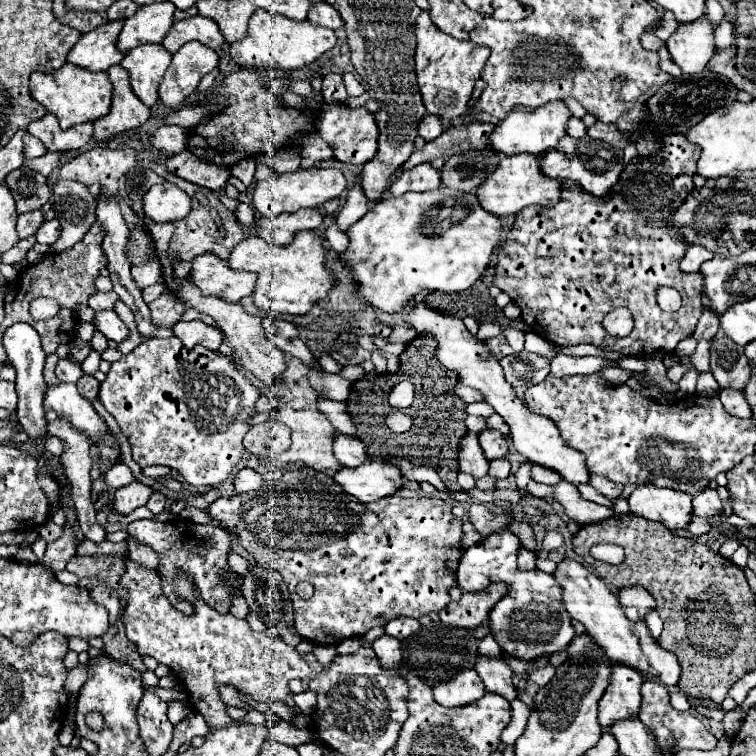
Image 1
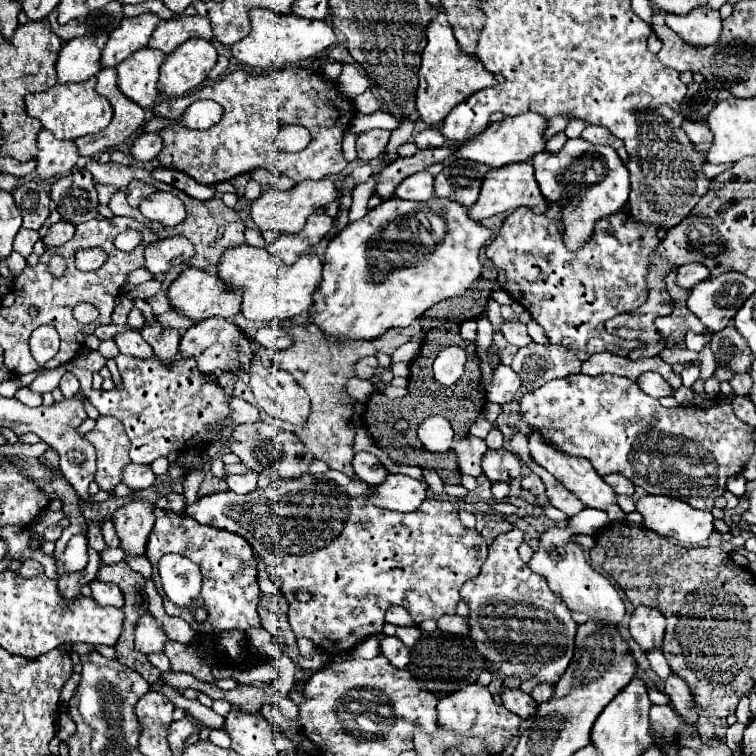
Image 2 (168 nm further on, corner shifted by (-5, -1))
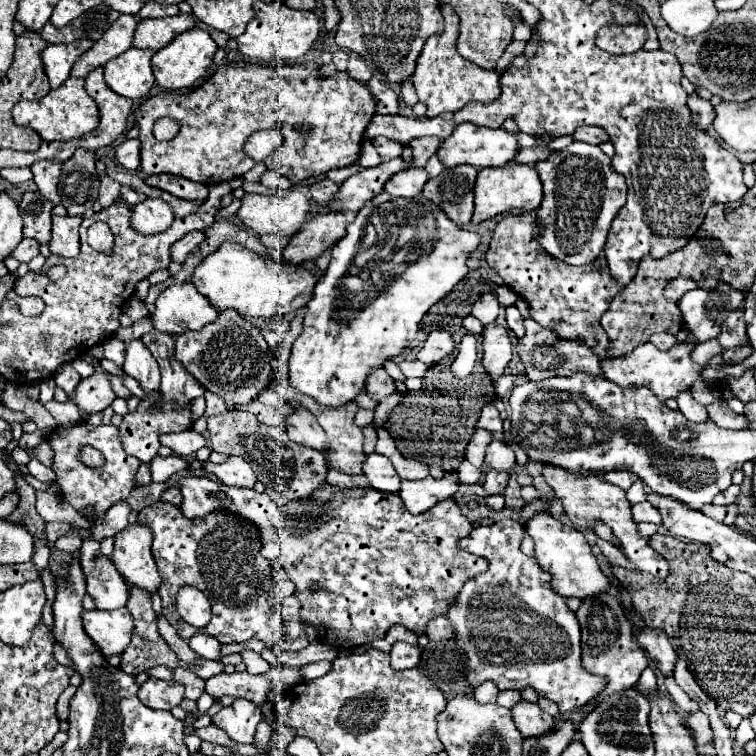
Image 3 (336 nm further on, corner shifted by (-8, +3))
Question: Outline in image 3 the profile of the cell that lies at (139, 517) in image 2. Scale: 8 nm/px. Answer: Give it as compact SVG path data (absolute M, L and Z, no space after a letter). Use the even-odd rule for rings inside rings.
M136 522L130 528L116 534L114 538L116 544L114 544L112 562L126 580L128 590L140 588L146 594L158 592L162 580L150 552L152 530Z

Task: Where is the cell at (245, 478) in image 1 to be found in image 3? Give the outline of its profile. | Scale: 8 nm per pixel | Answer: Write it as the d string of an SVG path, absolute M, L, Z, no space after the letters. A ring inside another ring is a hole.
M228 458L224 464L206 462L206 470L216 474L218 480L228 486L254 488L254 484L256 484L256 476L254 476L252 468L242 458Z

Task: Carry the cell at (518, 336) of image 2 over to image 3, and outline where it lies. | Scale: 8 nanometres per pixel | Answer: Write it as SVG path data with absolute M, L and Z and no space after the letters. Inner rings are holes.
M508 306L508 308L506 308L506 320L508 320L510 330L512 330L518 338L522 338L522 336L524 336L524 320L522 320L522 314L518 312L516 306Z

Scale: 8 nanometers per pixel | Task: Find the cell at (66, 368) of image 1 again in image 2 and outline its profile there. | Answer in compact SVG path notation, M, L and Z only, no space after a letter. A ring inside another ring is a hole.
M65 372L65 376L61 378L59 388L61 388L61 392L63 392L65 398L73 398L79 392L79 380L71 372Z

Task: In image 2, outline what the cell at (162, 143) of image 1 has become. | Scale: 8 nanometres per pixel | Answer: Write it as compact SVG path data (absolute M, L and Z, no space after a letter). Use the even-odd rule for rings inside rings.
M141 134L133 144L133 158L137 160L153 160L163 148L163 138L159 134Z

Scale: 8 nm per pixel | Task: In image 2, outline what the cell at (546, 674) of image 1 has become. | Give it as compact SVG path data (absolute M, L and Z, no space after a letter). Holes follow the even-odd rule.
M539 684L539 686L535 686L535 690L531 692L531 696L535 698L537 704L547 702L553 696L553 686L551 684Z

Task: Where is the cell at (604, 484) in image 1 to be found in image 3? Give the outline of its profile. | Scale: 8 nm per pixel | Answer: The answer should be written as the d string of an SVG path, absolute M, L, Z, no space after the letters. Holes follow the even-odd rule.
M624 470L624 472L608 472L608 474L604 474L604 480L622 488L622 490L628 490L638 480L638 476Z

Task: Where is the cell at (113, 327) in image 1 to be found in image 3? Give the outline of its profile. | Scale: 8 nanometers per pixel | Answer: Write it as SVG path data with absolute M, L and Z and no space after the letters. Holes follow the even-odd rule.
M140 340L126 342L126 362L122 370L138 380L140 388L146 394L154 394L160 388L160 370L156 366L156 360L148 350L144 350L144 344Z

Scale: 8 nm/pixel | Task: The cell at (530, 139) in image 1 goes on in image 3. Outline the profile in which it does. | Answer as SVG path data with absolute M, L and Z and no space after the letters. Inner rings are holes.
M460 124L456 126L456 130L442 140L440 150L438 150L438 158L442 162L444 168L454 168L460 164L470 164L474 168L486 168L486 166L506 166L508 162L512 162L512 158L518 152L518 142L516 136L506 132L504 128L500 130L488 130L482 126L472 126L472 124Z

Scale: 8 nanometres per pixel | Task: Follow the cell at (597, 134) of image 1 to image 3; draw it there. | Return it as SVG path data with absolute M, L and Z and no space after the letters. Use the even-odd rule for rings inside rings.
M582 126L580 130L576 130L576 134L572 134L574 140L578 142L588 142L588 144L602 144L608 142L608 134L604 134L604 130L600 130L598 126Z

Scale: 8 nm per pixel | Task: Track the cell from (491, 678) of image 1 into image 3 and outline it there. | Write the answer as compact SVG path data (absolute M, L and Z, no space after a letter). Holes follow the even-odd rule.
M520 700L512 708L512 718L514 718L514 724L522 732L524 738L544 736L544 734L552 732L556 726L556 718L552 718L550 714L540 710L538 704L530 704L526 700Z

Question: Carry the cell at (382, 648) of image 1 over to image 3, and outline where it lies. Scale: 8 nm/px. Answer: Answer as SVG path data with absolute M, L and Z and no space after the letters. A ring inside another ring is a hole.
M396 642L390 650L390 664L394 670L408 670L416 668L420 662L422 650L418 646L410 646L404 642Z

